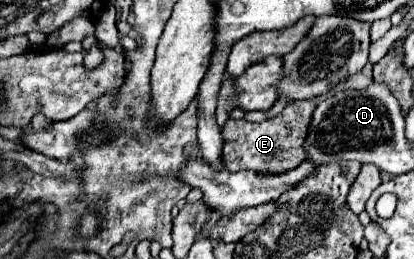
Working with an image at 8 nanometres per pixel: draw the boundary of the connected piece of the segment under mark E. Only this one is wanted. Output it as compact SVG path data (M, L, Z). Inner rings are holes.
M319 97L307 101L293 101L275 119L263 123L249 123L245 119L239 121L227 119L227 123L221 129L223 137L221 161L225 169L229 171L255 169L261 173L281 173L303 163L305 155L301 155L301 143L305 141L305 129L309 129L313 107L317 107L319 101L321 101ZM223 133L235 133L235 135L223 135Z

